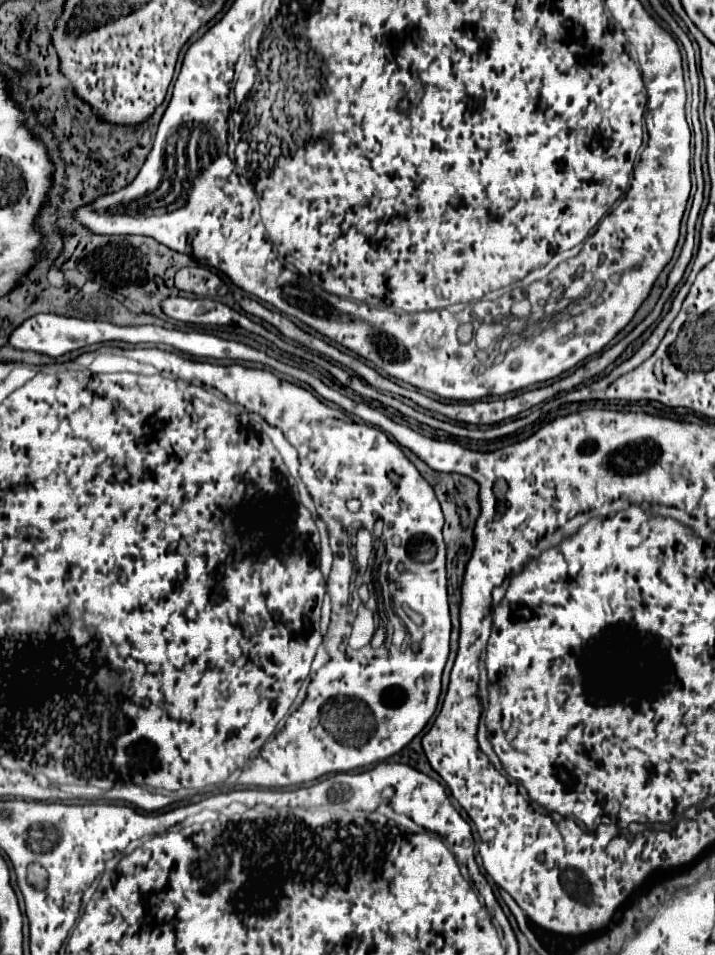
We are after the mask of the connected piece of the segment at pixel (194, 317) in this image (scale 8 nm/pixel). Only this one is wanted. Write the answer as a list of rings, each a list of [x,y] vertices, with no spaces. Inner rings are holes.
[[[167,297],[161,305],[163,313],[175,321],[183,323],[201,323],[201,325],[239,325],[247,331],[259,333],[270,342],[273,332],[261,323],[251,321],[249,317],[233,311],[231,307],[213,301],[213,299],[187,299],[187,297]]]

